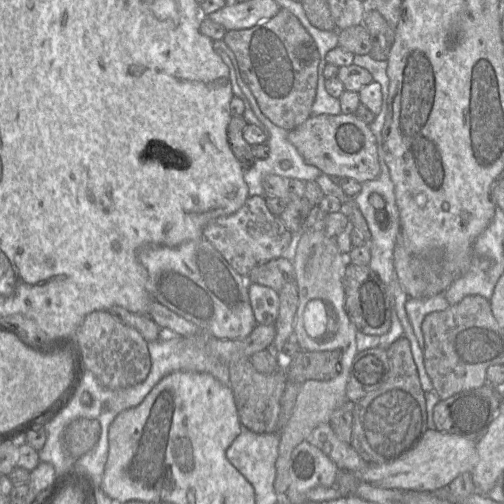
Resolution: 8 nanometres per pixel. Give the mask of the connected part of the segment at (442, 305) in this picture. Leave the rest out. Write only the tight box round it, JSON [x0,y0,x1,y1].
[405,294,450,352]

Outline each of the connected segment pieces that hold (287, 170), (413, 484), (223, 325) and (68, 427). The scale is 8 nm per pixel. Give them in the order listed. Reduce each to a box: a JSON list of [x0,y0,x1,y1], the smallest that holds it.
[[243,97,322,197],[334,429,478,497],[138,237,258,339],[61,418,101,460]]

